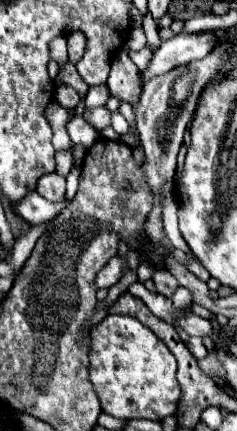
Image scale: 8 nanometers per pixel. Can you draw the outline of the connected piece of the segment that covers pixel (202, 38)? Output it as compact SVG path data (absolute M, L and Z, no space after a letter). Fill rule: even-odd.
M198 32L198 34L178 34L170 40L164 40L160 50L154 54L148 70L142 74L144 80L152 76L164 74L174 66L204 58L216 44L216 36L212 32Z

